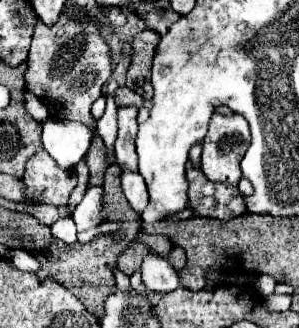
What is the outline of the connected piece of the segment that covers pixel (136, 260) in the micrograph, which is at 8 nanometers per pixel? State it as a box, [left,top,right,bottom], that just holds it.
[117,241,149,275]

